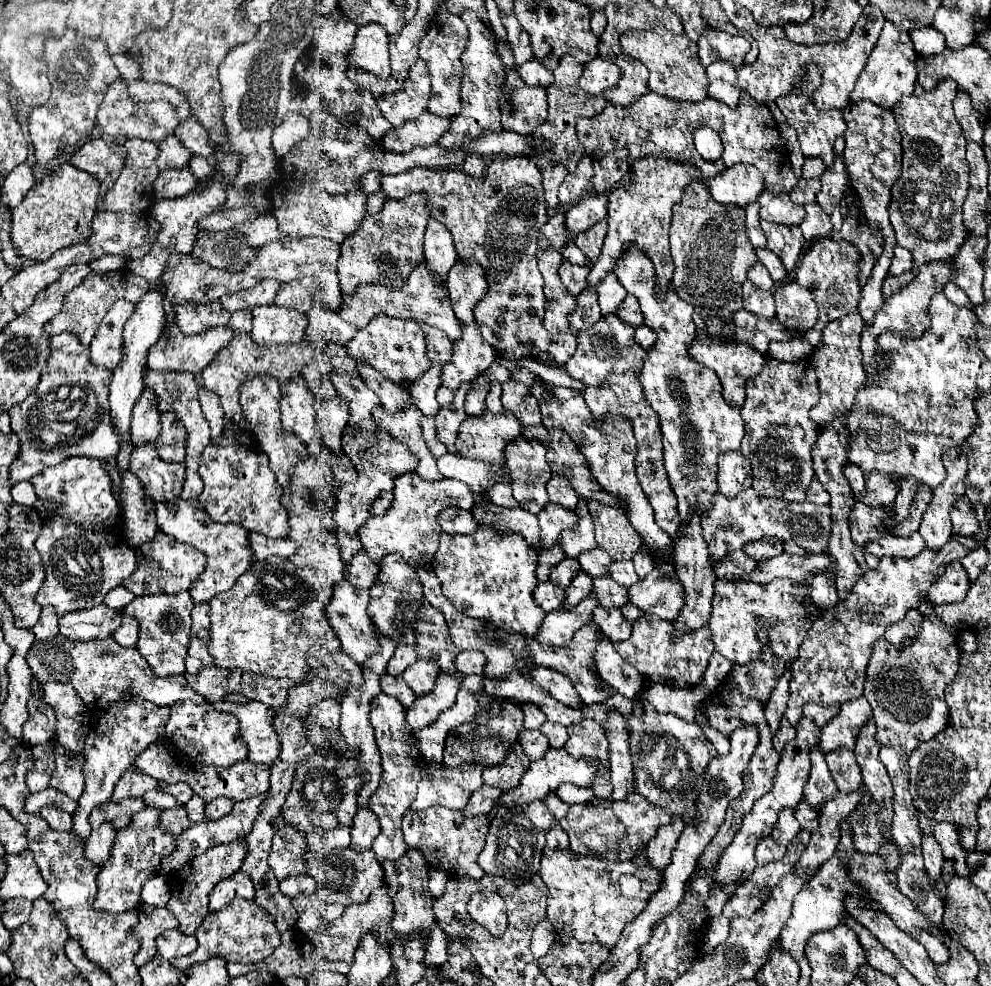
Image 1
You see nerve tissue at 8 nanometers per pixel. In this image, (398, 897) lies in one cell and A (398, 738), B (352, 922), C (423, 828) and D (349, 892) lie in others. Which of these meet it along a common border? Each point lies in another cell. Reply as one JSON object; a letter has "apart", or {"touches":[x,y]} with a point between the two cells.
{"A":{"touches":[397,857]},"B":{"touches":[393,910]},"C":{"touches":[422,853]},"D":{"touches":[383,873]}}

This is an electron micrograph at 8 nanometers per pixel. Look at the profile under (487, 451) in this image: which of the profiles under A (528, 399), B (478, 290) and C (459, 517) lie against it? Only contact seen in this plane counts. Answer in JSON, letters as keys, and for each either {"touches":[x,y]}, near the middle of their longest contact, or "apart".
{"A":{"touches":[514,417]},"B":"apart","C":"apart"}

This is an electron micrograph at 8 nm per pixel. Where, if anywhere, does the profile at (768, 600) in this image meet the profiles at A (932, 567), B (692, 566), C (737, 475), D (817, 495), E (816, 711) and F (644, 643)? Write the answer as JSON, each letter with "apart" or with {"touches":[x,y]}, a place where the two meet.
{"A":{"touches":[805,637]},"B":{"touches":[711,602]},"C":"apart","D":"apart","E":"apart","F":{"touches":[711,637]}}

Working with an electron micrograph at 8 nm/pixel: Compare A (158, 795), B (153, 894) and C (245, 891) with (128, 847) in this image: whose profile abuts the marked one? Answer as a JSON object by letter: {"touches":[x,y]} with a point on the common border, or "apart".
{"A":{"touches":[153,806]},"B":{"touches":[143,885]},"C":"apart"}

